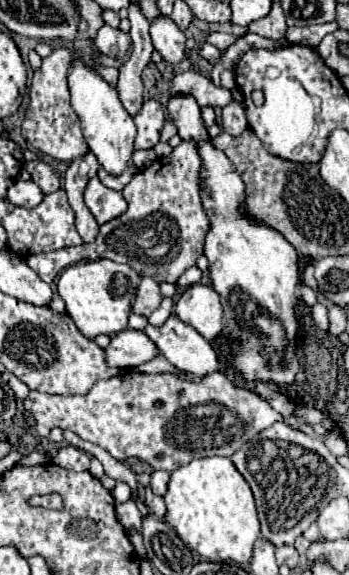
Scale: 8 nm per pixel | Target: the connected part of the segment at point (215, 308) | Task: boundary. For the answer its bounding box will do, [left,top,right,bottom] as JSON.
[174,285,222,341]

